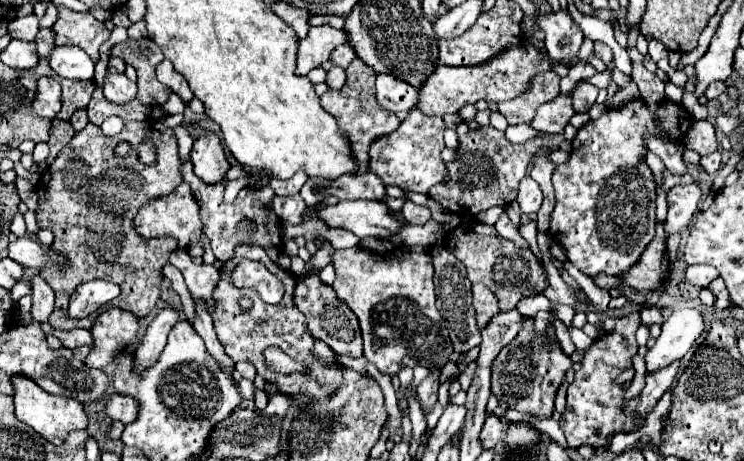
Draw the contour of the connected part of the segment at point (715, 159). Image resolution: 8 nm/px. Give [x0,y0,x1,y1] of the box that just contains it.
[701,152,721,174]

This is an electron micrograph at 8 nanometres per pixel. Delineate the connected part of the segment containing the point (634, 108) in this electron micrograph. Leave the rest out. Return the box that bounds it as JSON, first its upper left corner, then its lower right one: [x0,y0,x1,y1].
[549,98,693,276]

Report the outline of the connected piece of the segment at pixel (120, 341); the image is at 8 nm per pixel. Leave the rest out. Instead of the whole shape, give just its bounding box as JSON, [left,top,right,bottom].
[85,310,139,368]

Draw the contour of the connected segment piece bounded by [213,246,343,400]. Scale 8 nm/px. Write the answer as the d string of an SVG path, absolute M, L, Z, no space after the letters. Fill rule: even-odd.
M239 246L237 248L237 254L235 258L227 260L225 266L223 266L223 272L221 272L221 280L219 280L219 286L215 288L215 302L217 302L217 310L213 314L213 326L215 326L215 332L217 332L217 338L219 342L225 346L225 352L235 360L235 362L251 362L257 370L257 374L269 382L269 384L275 384L279 388L279 392L283 394L303 394L303 396L309 396L309 398L317 398L317 400L323 400L327 396L331 396L343 382L343 366L339 364L339 356L335 354L335 350L331 346L327 346L325 342L317 340L309 328L307 328L307 322L305 322L305 314L299 312L299 308L295 306L293 302L293 290L295 290L295 276L291 276L287 270L283 270L281 266L277 266L267 254L265 250L261 250L259 246ZM241 260L257 260L257 262L265 262L267 270L271 274L275 274L283 284L285 284L285 296L279 304L271 306L271 304L265 304L255 290L251 288L235 288L233 282L231 282L231 274L233 270L239 266ZM247 296L253 300L253 306L249 310L243 310L239 300ZM269 346L279 346L283 352L287 352L293 360L301 362L303 364L303 370L301 372L295 372L291 376L281 376L281 374L275 374L271 372L265 362L263 362L263 356L261 352Z

